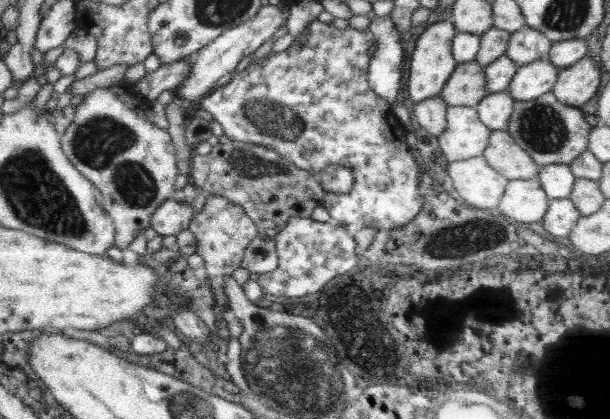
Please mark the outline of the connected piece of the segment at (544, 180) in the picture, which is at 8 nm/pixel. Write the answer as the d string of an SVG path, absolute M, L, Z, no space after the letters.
M546 164L539 166L537 178L547 196L564 199L571 194L576 176L567 164Z

